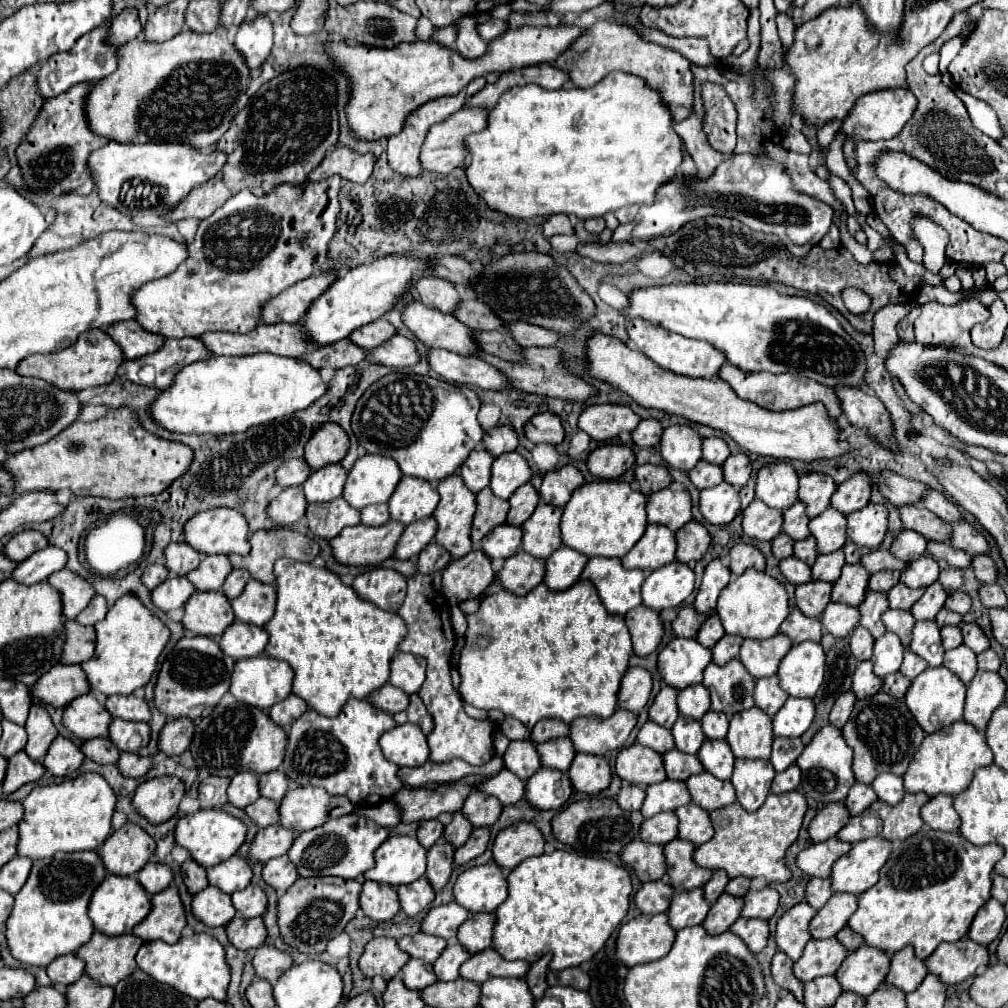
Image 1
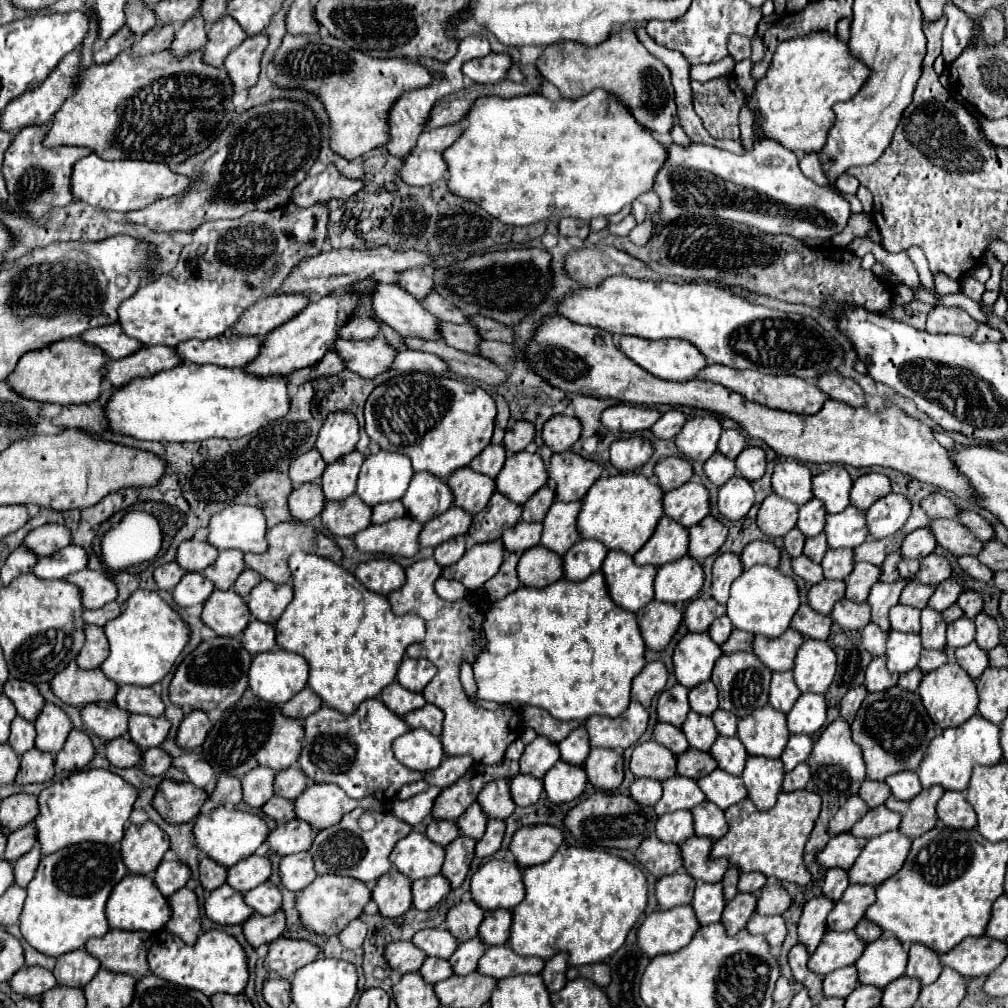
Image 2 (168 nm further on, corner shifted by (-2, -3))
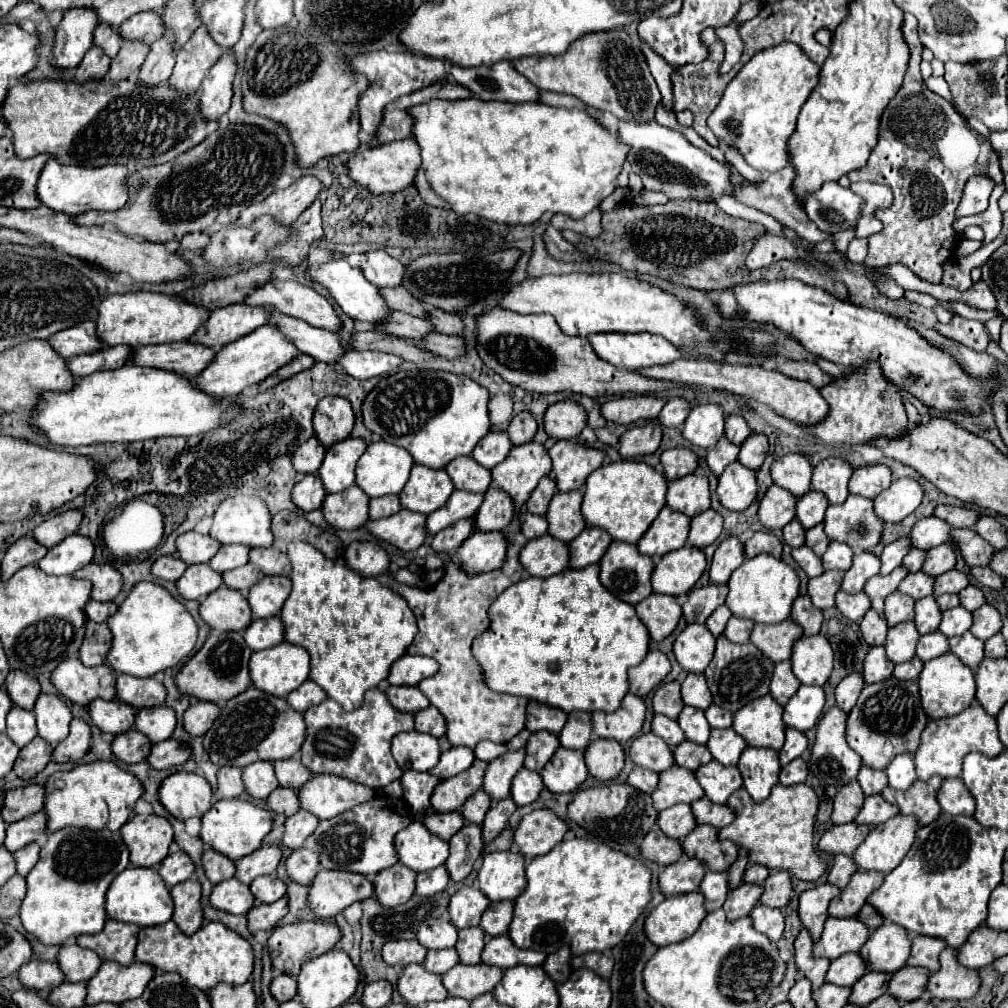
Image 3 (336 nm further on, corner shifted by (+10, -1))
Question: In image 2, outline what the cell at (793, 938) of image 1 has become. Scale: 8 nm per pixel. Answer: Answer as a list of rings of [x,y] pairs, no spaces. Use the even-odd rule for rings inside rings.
[[[812,897],[806,901],[800,923],[798,923],[798,937],[800,943],[808,947],[808,953],[814,953],[816,947],[820,945],[824,933],[826,933],[826,917],[832,911],[834,901],[828,897]]]

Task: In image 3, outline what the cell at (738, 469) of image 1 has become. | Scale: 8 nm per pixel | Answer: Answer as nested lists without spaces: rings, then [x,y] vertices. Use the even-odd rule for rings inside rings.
[[[750,435],[742,445],[740,445],[740,455],[738,461],[744,463],[748,469],[758,471],[764,457],[768,453],[768,439],[764,435]]]

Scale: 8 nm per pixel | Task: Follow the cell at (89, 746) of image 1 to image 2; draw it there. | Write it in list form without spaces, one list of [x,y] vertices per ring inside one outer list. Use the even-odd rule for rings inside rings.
[[[122,735],[106,745],[106,757],[114,767],[136,767],[142,761],[142,749],[128,735]]]

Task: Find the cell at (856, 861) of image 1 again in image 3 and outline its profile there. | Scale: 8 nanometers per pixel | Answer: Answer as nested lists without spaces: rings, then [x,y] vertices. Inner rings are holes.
[[[896,815],[874,827],[852,855],[856,869],[880,873],[892,871],[892,867],[896,867],[912,847],[916,829],[916,819],[906,815]]]

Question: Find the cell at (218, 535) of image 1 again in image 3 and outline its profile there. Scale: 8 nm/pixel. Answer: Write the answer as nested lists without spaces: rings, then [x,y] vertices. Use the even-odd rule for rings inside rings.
[[[236,495],[220,503],[210,533],[222,545],[270,547],[274,541],[268,507],[258,497],[246,495]]]

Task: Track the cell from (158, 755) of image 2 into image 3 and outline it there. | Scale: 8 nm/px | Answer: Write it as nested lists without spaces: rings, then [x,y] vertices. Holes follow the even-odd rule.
[[[166,739],[166,741],[152,745],[152,751],[150,751],[146,763],[152,769],[170,769],[176,765],[182,765],[186,759],[190,759],[190,749],[184,747],[176,739]]]

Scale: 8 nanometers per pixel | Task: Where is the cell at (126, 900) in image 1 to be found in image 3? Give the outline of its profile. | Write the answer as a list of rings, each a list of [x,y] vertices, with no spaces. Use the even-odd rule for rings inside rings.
[[[128,867],[124,869],[110,885],[106,895],[106,915],[110,919],[132,923],[138,927],[150,927],[150,925],[162,925],[172,917],[172,899],[170,891],[166,889],[164,881],[160,879],[156,869],[140,869],[140,867]]]

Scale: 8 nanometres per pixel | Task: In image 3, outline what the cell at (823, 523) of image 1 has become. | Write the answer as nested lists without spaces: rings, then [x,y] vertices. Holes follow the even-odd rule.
[[[850,495],[842,505],[830,505],[824,515],[824,531],[830,541],[868,551],[878,545],[882,521],[872,511],[872,501]]]

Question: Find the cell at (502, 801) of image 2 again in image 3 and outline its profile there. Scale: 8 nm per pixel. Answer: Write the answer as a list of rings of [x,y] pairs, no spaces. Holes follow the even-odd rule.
[[[524,749],[508,751],[502,757],[488,763],[482,789],[488,791],[488,797],[492,801],[510,797],[510,783],[512,777],[518,773],[518,769],[522,769],[522,761],[524,761]]]

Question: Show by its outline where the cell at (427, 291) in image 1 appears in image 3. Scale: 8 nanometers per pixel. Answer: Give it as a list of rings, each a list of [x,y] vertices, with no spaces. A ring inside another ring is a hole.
[[[384,251],[366,253],[366,263],[362,267],[364,277],[376,287],[400,287],[404,271],[406,267],[398,259],[386,255]]]

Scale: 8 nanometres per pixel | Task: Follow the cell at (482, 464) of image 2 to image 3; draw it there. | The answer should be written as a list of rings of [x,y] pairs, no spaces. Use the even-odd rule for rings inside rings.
[[[490,431],[472,451],[472,457],[476,463],[480,463],[486,469],[496,467],[500,461],[506,459],[512,443],[506,433],[494,433]]]

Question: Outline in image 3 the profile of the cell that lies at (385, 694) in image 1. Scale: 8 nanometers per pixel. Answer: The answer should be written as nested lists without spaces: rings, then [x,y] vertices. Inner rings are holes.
[[[386,685],[384,693],[386,693],[388,701],[392,703],[392,707],[398,707],[398,711],[404,711],[404,713],[416,713],[430,705],[430,701],[424,699],[424,695],[420,693],[418,687]]]

